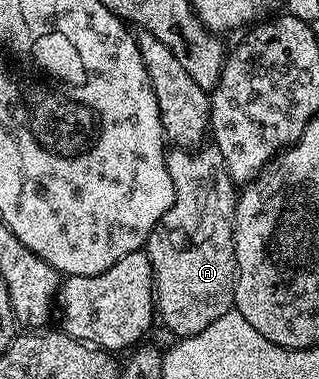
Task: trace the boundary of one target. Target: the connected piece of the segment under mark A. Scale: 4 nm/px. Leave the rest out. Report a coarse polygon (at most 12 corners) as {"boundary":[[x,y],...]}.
{"boundary":[[220,149],[166,156],[145,245],[174,337],[234,307],[236,184]]}

